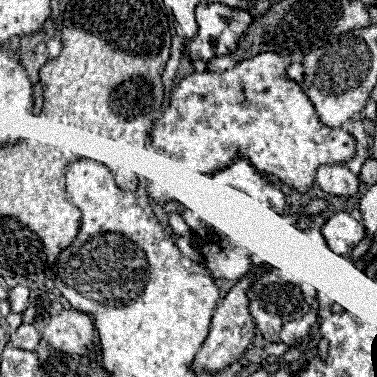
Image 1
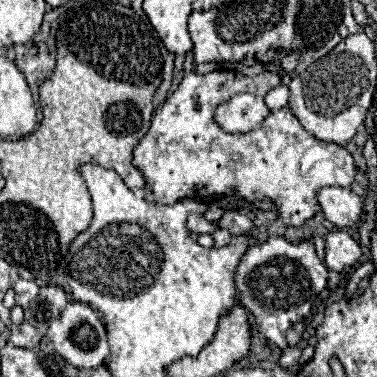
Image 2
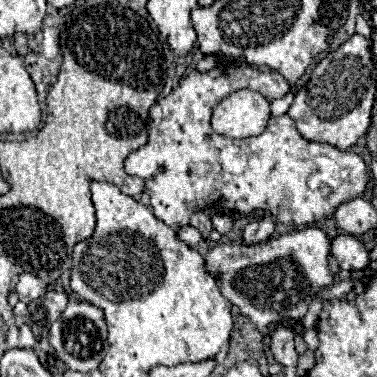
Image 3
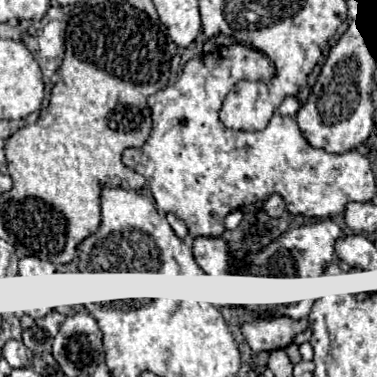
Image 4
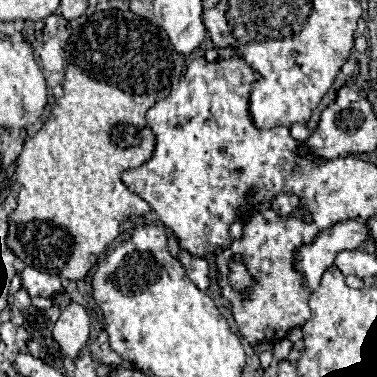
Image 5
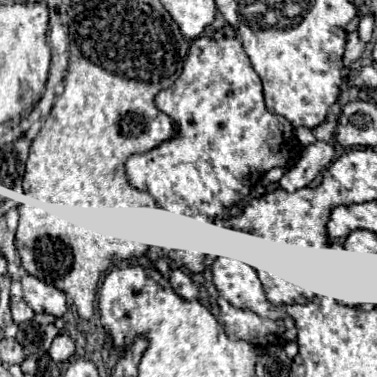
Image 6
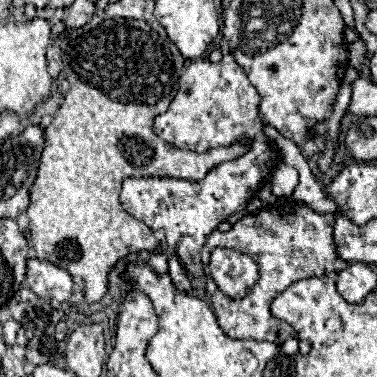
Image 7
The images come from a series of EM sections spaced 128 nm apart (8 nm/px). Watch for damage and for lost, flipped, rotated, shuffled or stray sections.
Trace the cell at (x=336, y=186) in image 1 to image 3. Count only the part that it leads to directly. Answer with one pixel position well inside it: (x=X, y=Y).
(x=358, y=216)

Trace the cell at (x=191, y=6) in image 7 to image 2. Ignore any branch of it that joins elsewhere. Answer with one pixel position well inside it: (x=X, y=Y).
(x=169, y=5)

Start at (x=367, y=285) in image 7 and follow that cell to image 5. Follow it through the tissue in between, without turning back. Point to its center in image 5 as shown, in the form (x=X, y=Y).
(x=357, y=263)

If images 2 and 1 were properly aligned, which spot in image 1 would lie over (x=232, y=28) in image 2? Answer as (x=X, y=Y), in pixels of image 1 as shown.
(x=237, y=19)

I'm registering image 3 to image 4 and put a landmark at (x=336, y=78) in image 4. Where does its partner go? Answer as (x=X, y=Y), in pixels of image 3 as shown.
(x=336, y=88)

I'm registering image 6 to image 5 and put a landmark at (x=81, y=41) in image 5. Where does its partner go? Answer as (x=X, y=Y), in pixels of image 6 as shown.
(x=86, y=20)

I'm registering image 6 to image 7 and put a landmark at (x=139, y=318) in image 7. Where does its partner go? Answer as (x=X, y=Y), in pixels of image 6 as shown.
(x=133, y=342)

